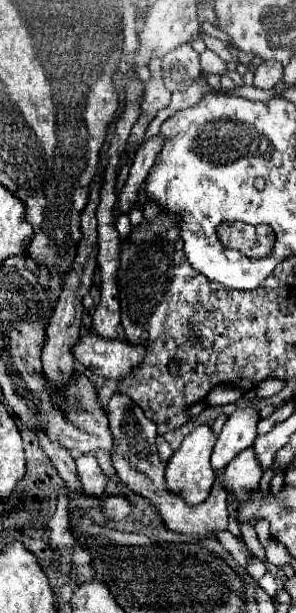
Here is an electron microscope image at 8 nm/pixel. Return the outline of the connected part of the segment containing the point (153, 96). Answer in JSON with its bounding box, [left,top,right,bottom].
[128,60,170,144]

